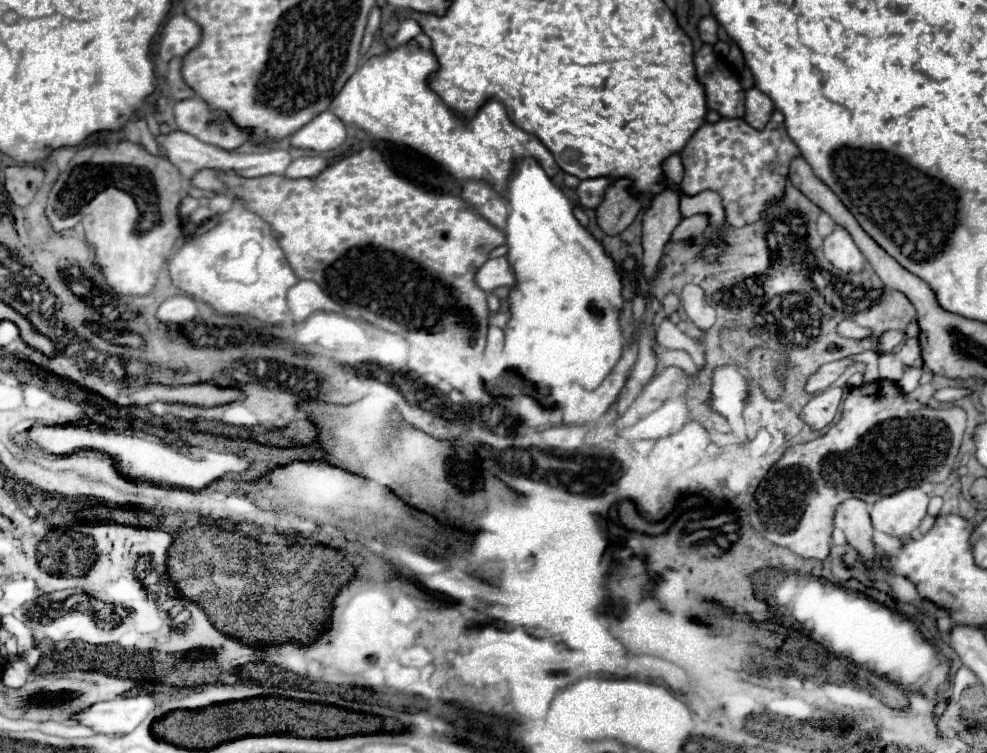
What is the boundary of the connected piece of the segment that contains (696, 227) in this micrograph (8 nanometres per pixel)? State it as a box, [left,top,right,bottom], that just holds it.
[672,215,708,241]

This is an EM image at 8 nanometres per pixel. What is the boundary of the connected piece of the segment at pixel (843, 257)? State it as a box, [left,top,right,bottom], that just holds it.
[824,227,866,273]

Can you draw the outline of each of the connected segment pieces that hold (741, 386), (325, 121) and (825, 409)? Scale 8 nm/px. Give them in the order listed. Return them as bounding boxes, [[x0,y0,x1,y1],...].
[[708,363,750,425],[292,111,346,153],[800,387,842,429]]

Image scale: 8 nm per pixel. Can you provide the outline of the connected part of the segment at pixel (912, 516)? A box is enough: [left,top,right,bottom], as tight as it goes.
[870,487,930,539]

